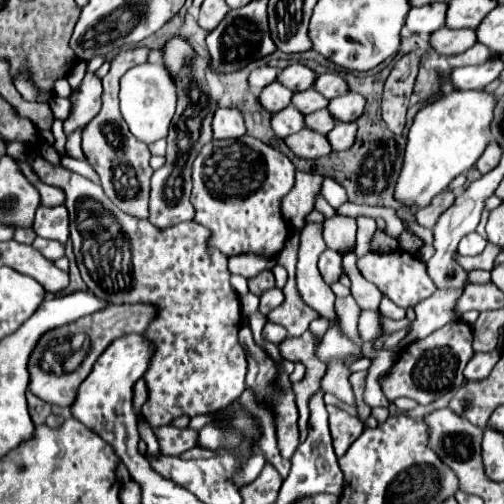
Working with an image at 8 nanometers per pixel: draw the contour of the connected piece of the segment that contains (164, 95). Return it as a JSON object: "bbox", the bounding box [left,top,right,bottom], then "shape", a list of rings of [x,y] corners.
{"bbox":[119,63,177,145],"shape":[[[143,63],[139,67],[133,67],[127,71],[127,75],[121,77],[121,91],[119,91],[119,101],[121,101],[121,115],[125,123],[129,125],[129,131],[145,145],[167,137],[169,123],[175,115],[177,107],[177,85],[175,79],[171,77],[169,69],[159,63]]]}

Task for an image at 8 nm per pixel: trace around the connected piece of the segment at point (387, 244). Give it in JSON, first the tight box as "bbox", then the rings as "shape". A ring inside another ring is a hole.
{"bbox":[371,231,397,251],"shape":[[[377,231],[371,241],[371,249],[375,251],[393,251],[393,249],[397,249],[397,241],[391,239],[389,235]]]}

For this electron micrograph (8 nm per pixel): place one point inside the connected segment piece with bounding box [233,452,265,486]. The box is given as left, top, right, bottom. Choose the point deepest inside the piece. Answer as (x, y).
(255, 464)

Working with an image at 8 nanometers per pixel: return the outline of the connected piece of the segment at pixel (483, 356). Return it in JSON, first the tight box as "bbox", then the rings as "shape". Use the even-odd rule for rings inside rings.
{"bbox":[465,351,499,381],"shape":[[[491,351],[491,353],[475,353],[473,359],[467,363],[465,369],[465,379],[467,381],[483,381],[491,369],[495,367],[495,363],[499,361],[499,351]]]}

